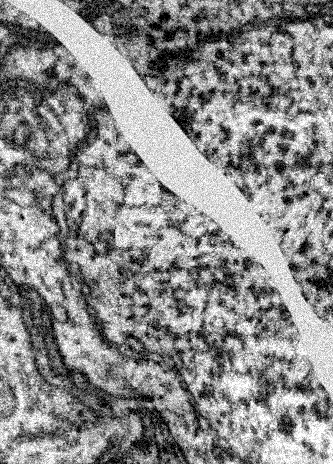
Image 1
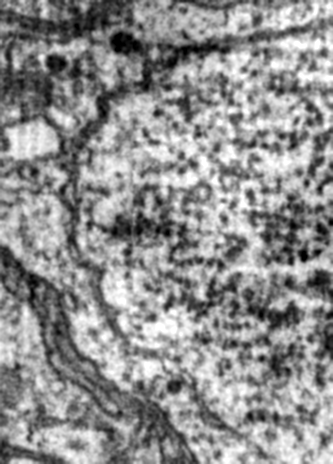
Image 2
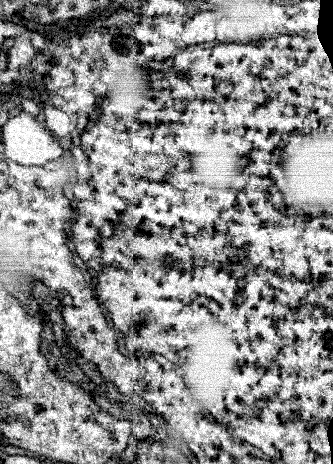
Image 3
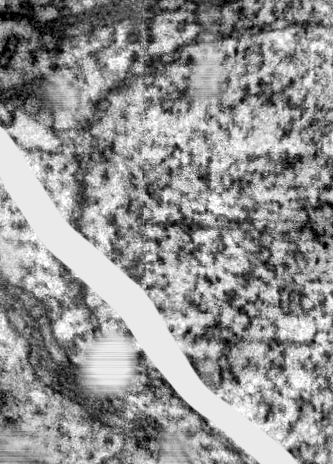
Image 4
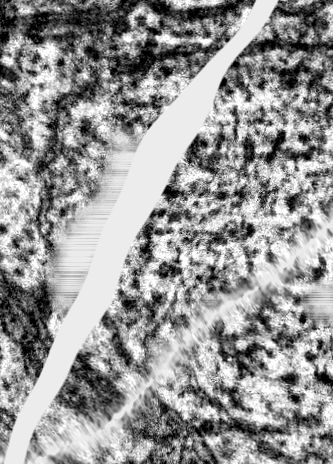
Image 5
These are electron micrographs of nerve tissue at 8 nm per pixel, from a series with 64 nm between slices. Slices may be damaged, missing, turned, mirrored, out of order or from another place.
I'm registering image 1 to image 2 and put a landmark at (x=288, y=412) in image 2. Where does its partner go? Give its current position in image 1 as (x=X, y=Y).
(x=272, y=427)

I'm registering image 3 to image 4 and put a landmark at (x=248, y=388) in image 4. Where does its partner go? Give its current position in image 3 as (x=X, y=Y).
(x=238, y=397)

